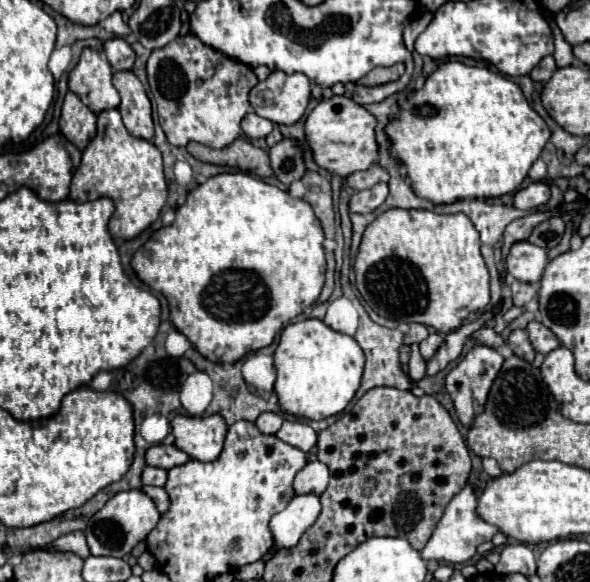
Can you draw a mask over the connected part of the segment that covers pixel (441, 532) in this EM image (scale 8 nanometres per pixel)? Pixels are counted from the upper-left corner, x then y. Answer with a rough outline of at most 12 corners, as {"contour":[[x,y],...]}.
{"contour":[[467,484],[445,508],[423,560],[463,564],[499,528]]}

